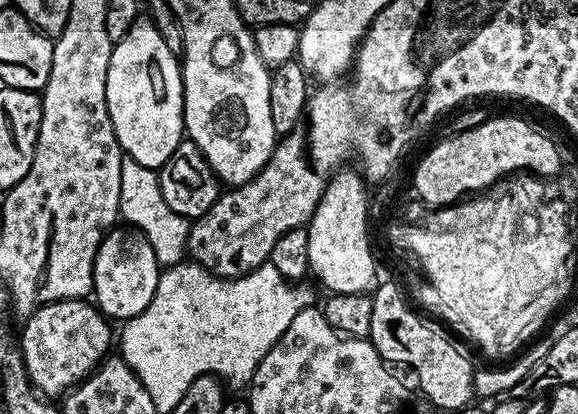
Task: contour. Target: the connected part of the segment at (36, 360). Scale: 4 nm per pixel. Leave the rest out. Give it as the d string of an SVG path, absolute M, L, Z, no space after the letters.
M87 298L47 303L31 312L27 319L24 336L20 335L18 342L33 388L45 397L63 396L69 389L83 383L100 366L109 354L108 346L114 343L114 331L112 335L108 328L109 320L96 303Z

